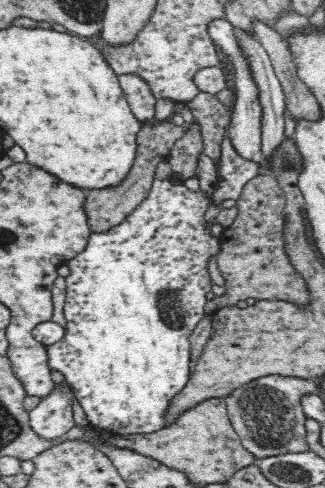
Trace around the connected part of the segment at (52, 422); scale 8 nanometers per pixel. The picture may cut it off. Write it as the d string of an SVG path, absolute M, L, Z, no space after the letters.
M56 386L50 395L28 412L32 432L48 441L57 440L67 434L77 424L72 416L74 394L70 386Z

